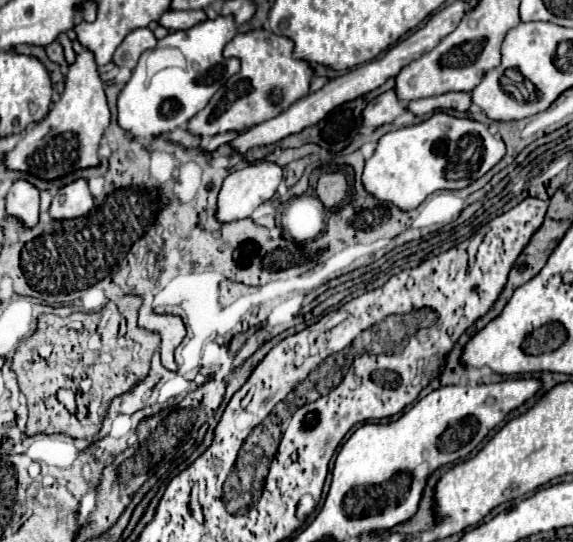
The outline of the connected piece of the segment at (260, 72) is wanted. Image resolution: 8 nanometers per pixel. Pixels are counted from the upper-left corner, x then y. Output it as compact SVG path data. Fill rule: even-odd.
M266 29L236 33L236 37L226 45L224 57L240 59L242 69L238 75L230 77L230 81L218 89L210 103L188 121L188 133L192 135L214 137L228 131L250 129L262 121L268 121L306 97L314 79L312 65L294 57L294 41Z

